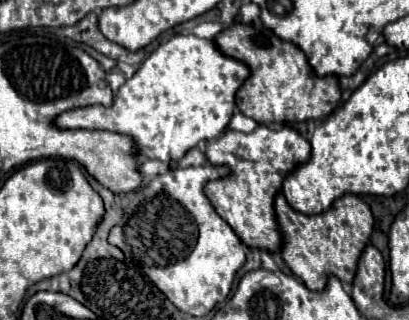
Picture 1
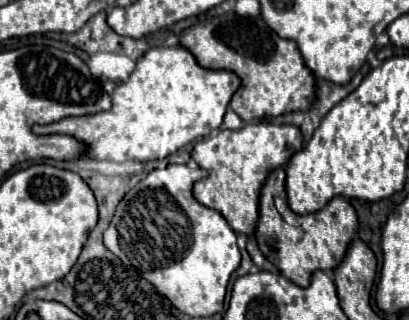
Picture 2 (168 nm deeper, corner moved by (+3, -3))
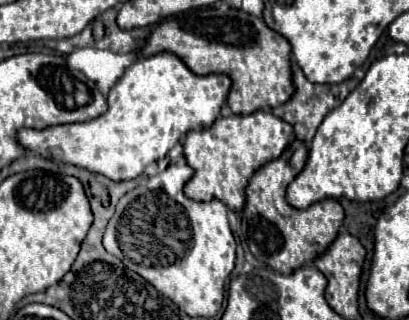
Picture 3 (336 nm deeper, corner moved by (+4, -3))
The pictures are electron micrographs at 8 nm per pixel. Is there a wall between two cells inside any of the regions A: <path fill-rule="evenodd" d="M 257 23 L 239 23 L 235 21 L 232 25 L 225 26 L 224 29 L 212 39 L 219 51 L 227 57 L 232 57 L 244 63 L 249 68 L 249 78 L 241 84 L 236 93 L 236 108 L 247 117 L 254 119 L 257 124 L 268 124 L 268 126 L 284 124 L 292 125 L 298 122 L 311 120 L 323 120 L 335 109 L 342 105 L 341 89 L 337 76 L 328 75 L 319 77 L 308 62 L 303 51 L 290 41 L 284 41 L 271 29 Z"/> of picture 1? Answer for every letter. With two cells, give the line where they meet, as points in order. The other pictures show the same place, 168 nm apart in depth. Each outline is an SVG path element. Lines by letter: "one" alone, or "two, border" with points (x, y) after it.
A: one

